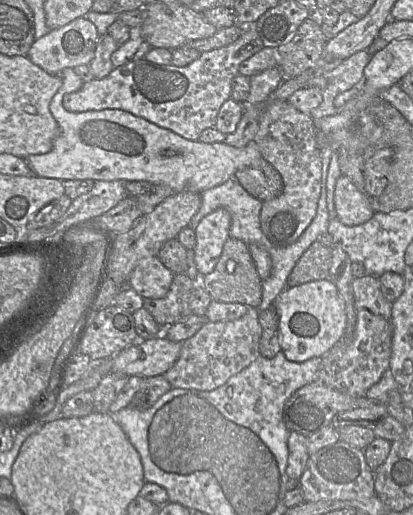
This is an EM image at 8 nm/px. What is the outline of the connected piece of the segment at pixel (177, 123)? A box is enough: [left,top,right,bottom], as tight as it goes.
[63,25,262,141]

